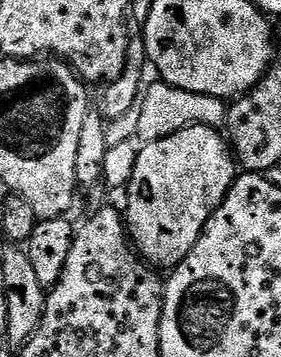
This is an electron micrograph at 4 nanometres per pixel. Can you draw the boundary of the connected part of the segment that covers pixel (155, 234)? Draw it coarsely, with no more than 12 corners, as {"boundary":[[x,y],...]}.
{"boundary":[[187,126],[141,145],[126,225],[174,268],[223,204],[238,163]]}

